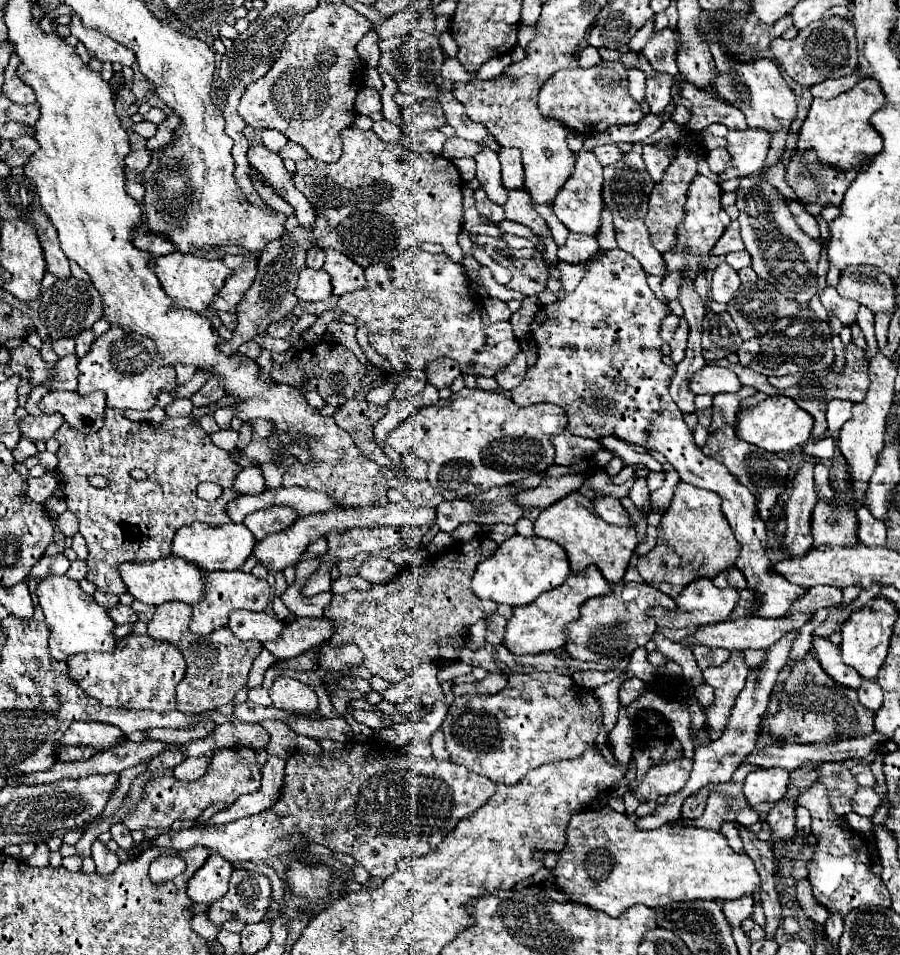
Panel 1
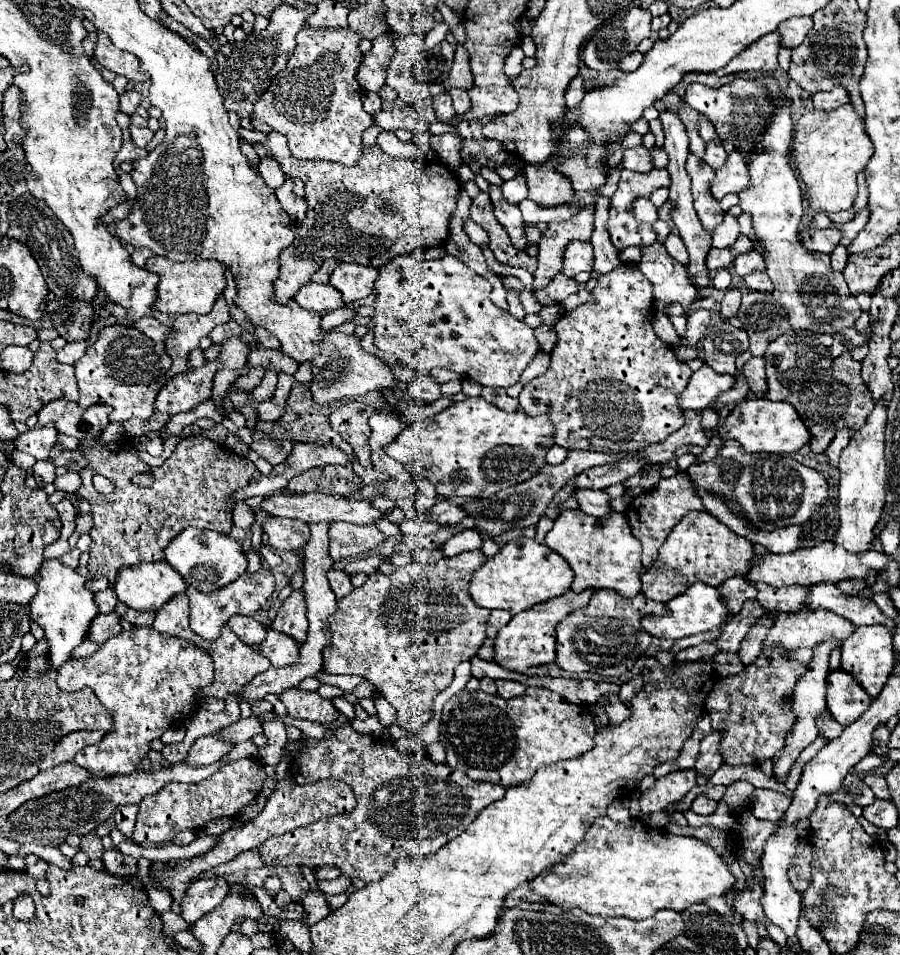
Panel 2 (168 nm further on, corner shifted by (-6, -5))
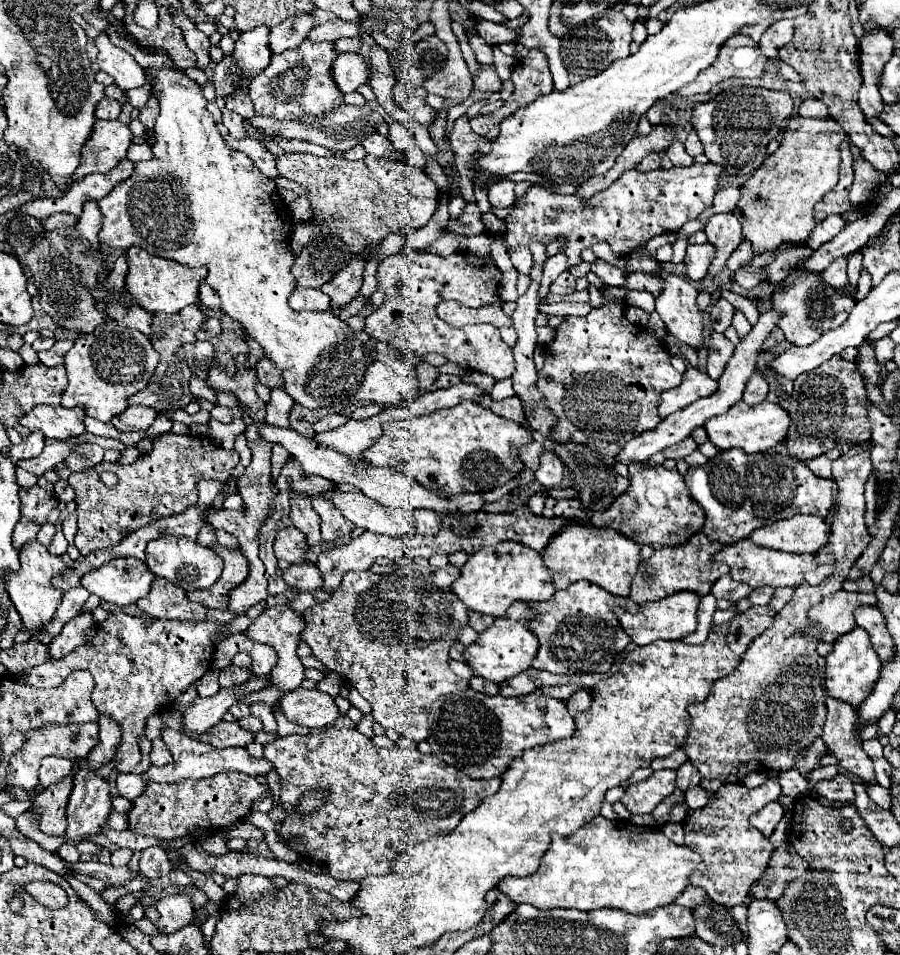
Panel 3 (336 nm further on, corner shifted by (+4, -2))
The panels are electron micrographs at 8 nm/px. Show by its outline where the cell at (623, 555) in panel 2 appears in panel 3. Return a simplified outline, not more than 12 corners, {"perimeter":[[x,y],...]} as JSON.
{"perimeter":[[567,524],[543,562],[557,590],[589,580],[629,596],[641,546],[613,528]]}

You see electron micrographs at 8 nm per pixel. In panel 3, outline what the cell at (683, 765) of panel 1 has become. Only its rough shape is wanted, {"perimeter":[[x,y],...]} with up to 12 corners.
{"perimeter":[[675,770],[627,786],[621,802],[649,814],[675,790]]}

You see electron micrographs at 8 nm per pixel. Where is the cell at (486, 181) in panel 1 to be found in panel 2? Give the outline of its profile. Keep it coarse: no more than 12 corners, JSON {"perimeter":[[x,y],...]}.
{"perimeter":[[501,187],[489,189],[495,219],[511,243],[527,251],[523,217],[517,205],[503,199]]}

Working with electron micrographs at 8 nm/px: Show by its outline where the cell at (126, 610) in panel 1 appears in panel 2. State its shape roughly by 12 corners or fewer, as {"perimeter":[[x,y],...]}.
{"perimeter":[[117,613],[97,615],[87,639],[105,643],[121,633]]}

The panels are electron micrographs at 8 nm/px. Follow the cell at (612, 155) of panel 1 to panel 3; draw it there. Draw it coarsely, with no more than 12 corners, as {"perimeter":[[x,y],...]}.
{"perimeter":[[657,152],[637,164],[637,170],[649,172],[661,168],[661,158]]}

